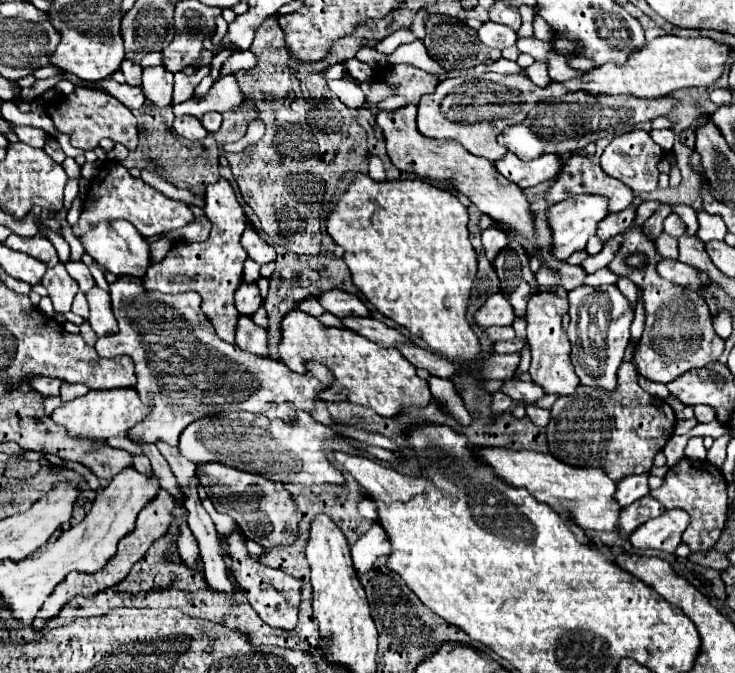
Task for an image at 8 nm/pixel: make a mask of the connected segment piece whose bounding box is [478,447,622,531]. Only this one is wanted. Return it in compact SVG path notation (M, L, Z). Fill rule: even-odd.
M480 449L478 457L490 463L498 477L514 487L526 487L530 493L548 503L556 513L570 515L576 525L584 531L614 531L618 529L618 517L622 507L614 501L616 483L602 473L602 469L574 469L570 465L562 465L550 453L536 453L536 451L514 451L514 449Z

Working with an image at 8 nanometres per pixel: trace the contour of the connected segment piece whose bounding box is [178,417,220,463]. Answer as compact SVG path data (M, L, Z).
M206 417L190 423L178 441L180 455L190 459L192 463L214 463L220 461L218 453L208 451L206 447Z

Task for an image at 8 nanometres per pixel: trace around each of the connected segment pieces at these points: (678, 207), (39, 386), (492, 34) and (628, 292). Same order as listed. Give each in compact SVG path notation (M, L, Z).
M668 203L672 207L674 213L678 213L682 217L682 221L687 225L687 234L695 236L699 227L698 219L696 219L696 211L686 205L686 203Z
M34 377L34 379L30 379L32 389L40 391L42 395L58 395L60 383L62 381L56 379L56 377Z
M492 21L484 23L480 29L478 29L478 37L484 45L488 47L496 47L496 49L506 49L506 47L512 47L516 43L516 33L504 25L496 25Z
M620 277L616 285L618 285L618 289L624 293L624 297L628 297L630 305L636 307L636 285L632 283L632 279L628 279L628 277Z

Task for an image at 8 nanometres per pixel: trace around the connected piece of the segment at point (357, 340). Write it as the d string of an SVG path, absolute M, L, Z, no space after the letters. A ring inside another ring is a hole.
M302 311L286 313L280 333L280 361L292 371L306 371L306 361L324 363L332 371L334 381L326 389L326 401L348 399L352 403L372 407L384 417L396 415L402 405L426 405L430 401L428 381L416 375L416 367L404 359L398 349L382 349L350 329L326 327L316 317L310 317Z

